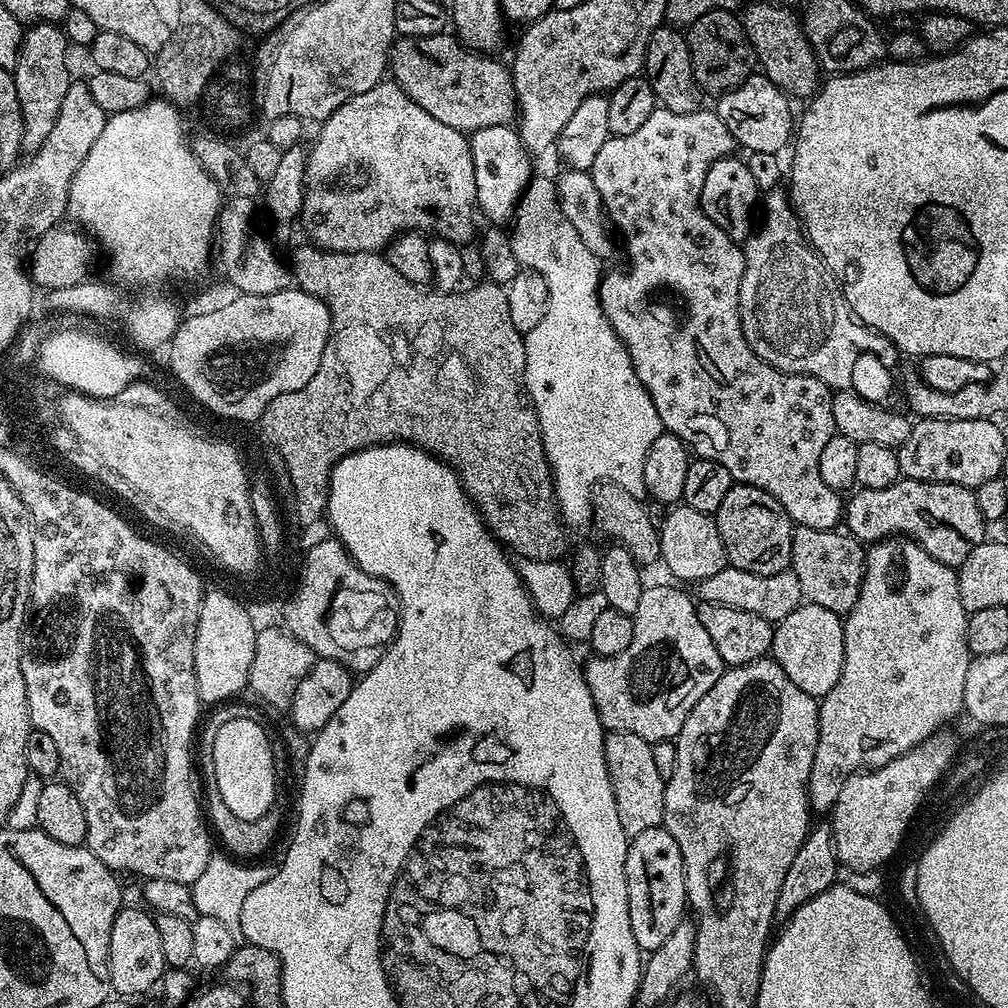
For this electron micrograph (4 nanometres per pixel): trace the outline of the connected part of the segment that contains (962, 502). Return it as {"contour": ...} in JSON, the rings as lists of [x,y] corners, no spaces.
{"contour":[[[901,478],[882,490],[853,491],[845,503],[842,524],[861,542],[879,542],[893,534],[906,536],[920,544],[926,554],[955,569],[966,562],[966,554],[970,554],[974,546],[986,540],[986,522],[982,510],[978,510],[975,491],[961,484],[935,480]]]}

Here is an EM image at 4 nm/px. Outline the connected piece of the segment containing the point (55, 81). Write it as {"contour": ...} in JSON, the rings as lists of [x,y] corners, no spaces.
{"contour":[[[59,23],[33,24],[21,35],[20,53],[12,72],[14,86],[18,90],[18,106],[22,106],[22,149],[31,154],[39,150],[54,122],[58,122],[58,110],[62,110],[62,98],[74,83],[68,73],[68,51],[70,45]]]}

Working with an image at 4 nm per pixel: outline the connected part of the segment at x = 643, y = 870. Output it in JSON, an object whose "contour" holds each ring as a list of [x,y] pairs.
{"contour":[[[662,826],[642,830],[642,834],[631,837],[624,873],[628,887],[630,930],[634,930],[634,942],[638,942],[641,953],[647,954],[658,950],[658,946],[670,938],[674,926],[685,919],[688,891],[684,881],[682,850],[678,850],[678,842],[674,842],[672,835]]]}

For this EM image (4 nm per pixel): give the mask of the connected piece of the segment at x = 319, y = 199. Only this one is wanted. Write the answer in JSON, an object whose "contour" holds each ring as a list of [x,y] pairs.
{"contour":[[[381,82],[366,94],[358,94],[350,98],[334,114],[327,116],[319,125],[320,133],[316,136],[316,141],[306,152],[304,161],[304,201],[300,207],[299,223],[304,223],[304,232],[309,241],[317,248],[325,248],[331,252],[380,252],[387,249],[388,245],[400,235],[401,232],[418,232],[429,234],[436,238],[449,240],[451,244],[457,246],[467,244],[473,239],[473,232],[476,226],[472,221],[472,212],[476,203],[476,183],[474,182],[474,168],[472,155],[468,146],[468,139],[465,133],[454,130],[450,126],[445,126],[443,122],[438,122],[418,102],[414,102],[406,93],[394,82]]]}

